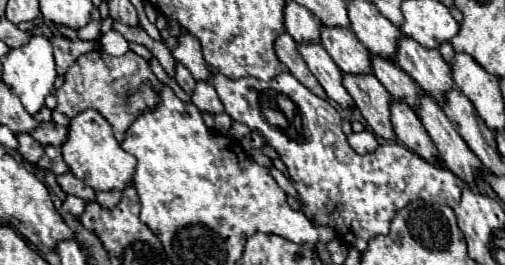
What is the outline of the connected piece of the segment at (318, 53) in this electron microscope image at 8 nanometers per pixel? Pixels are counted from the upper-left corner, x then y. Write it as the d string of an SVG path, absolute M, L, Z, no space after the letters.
M298 43L296 47L298 47L300 57L306 61L308 69L312 71L312 75L324 87L326 95L332 101L336 101L338 105L350 107L352 105L352 97L342 87L342 71L332 61L332 57L326 53L326 49L320 43Z

